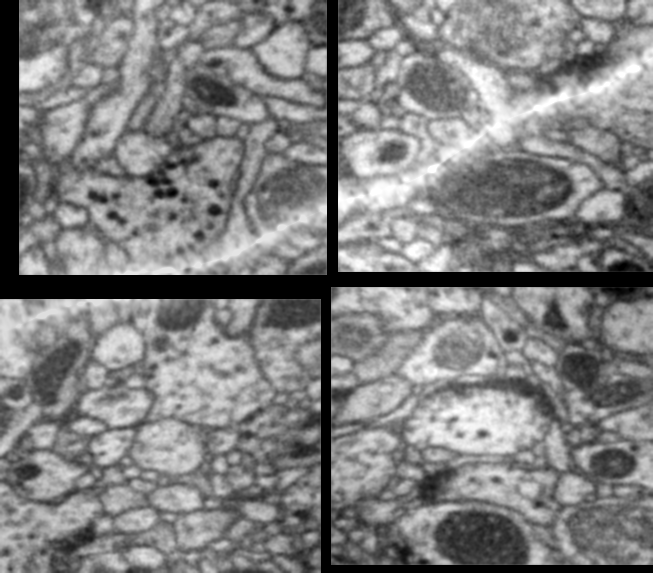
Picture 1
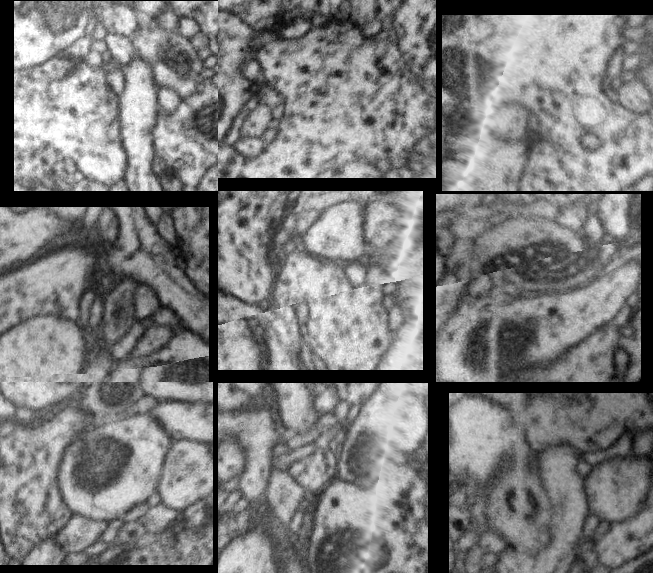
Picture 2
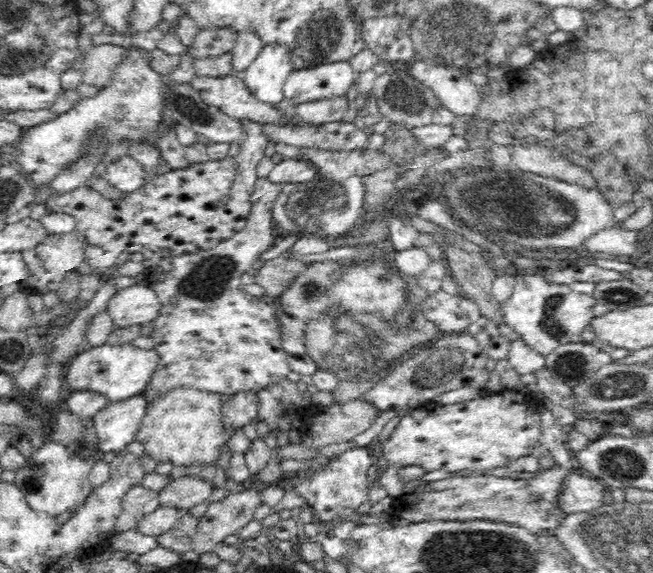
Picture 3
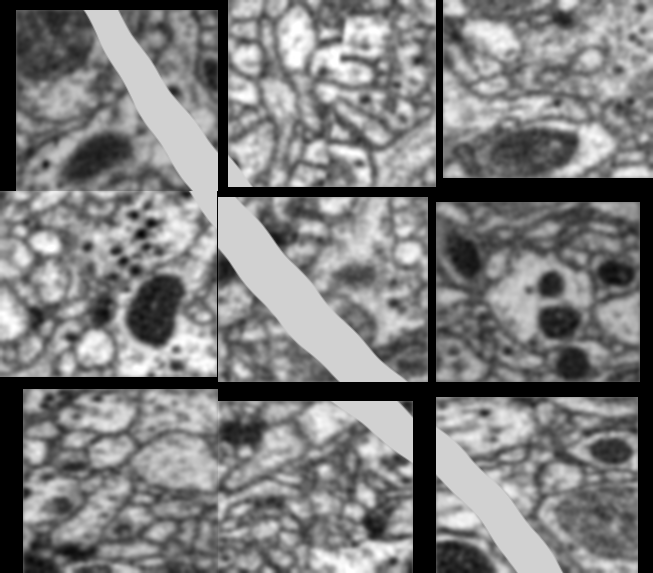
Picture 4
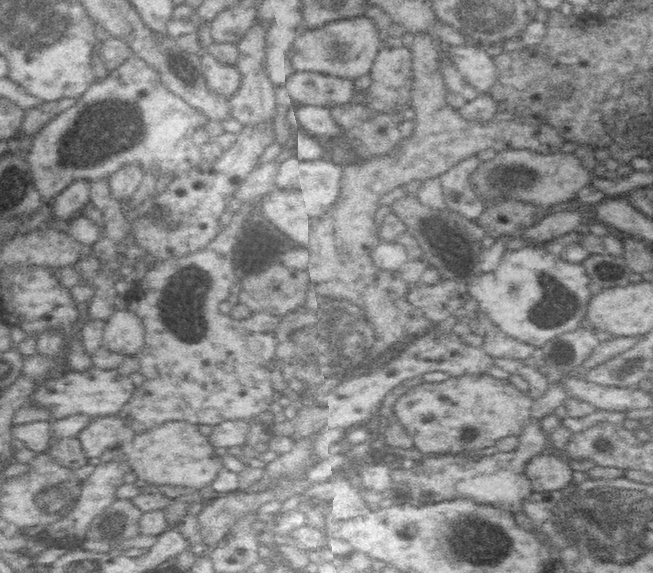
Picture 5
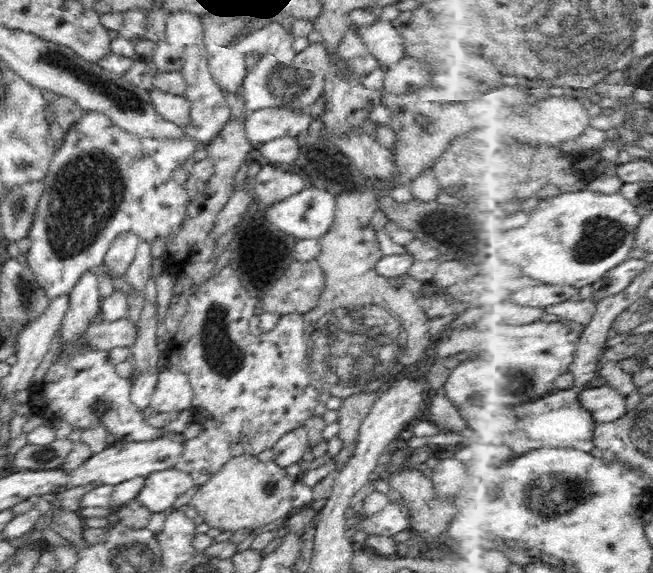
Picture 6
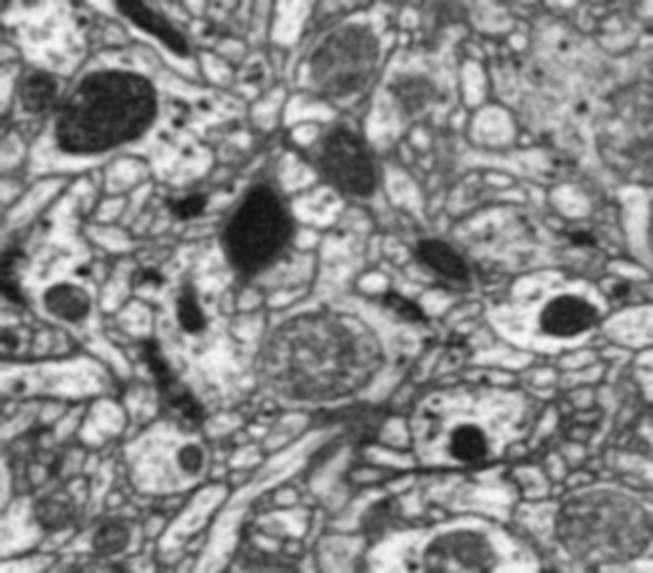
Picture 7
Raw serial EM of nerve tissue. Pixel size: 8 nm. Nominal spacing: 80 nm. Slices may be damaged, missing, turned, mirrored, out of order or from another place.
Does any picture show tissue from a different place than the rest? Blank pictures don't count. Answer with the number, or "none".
2

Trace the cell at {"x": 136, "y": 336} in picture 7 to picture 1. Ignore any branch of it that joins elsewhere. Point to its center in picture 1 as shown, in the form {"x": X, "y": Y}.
{"x": 122, "y": 347}

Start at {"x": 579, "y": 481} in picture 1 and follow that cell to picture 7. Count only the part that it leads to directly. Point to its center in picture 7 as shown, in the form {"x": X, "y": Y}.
{"x": 535, "y": 484}

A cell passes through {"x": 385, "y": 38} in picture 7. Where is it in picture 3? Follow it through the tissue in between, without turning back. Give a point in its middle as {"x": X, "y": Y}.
{"x": 335, "y": 80}

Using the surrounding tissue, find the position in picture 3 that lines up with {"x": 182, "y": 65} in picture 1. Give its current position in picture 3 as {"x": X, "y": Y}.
{"x": 172, "y": 92}

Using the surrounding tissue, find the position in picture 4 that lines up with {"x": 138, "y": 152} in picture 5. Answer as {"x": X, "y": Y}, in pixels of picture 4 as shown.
{"x": 134, "y": 174}

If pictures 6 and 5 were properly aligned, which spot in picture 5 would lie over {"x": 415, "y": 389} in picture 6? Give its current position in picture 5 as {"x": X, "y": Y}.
{"x": 370, "y": 396}

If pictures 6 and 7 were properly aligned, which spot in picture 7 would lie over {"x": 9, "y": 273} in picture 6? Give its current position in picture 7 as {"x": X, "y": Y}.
{"x": 8, "y": 143}

